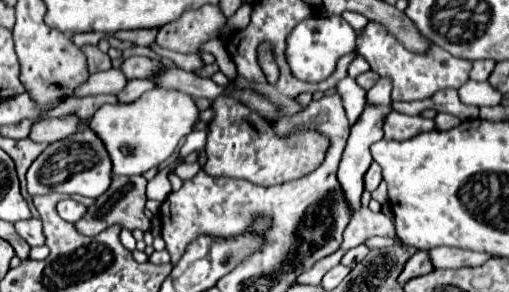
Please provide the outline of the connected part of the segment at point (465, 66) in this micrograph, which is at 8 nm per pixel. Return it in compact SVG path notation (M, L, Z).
M368 22L362 32L356 36L356 52L366 58L370 70L382 78L390 78L392 82L392 100L424 100L434 96L438 90L454 88L458 90L462 84L470 80L472 62L464 58L456 58L438 44L430 42L426 52L410 52L384 24Z

